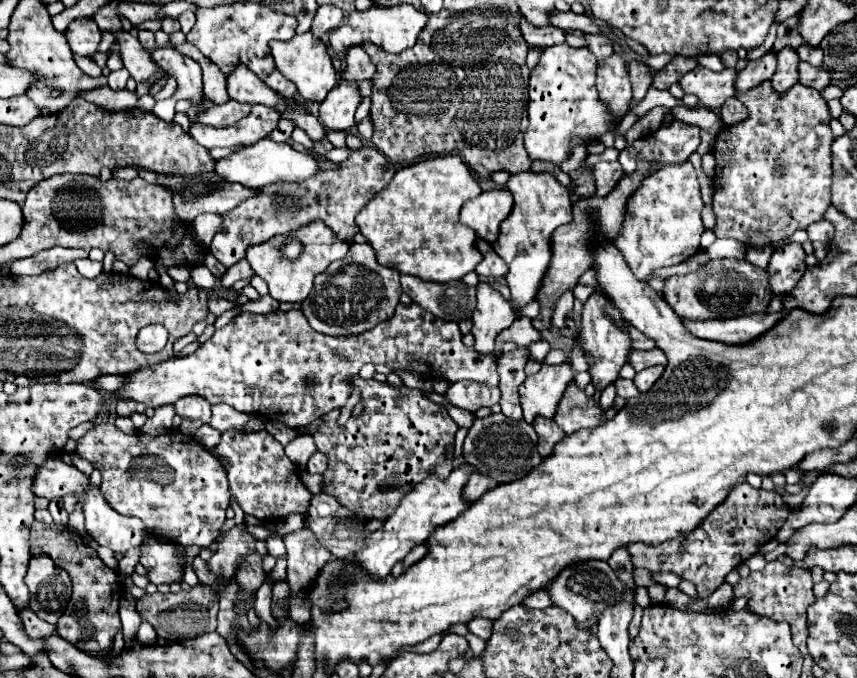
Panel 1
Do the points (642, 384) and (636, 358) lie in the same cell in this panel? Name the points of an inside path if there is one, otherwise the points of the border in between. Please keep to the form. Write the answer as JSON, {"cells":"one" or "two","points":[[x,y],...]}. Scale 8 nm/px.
{"cells":"two","points":[[637,373],[642,372],[643,370],[646,370],[647,368],[656,365],[665,366]]}

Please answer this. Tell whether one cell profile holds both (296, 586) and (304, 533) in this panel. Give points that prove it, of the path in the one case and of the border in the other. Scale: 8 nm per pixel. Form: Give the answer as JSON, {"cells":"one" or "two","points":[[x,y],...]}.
{"cells":"one","points":[[302,579],[297,556]]}

